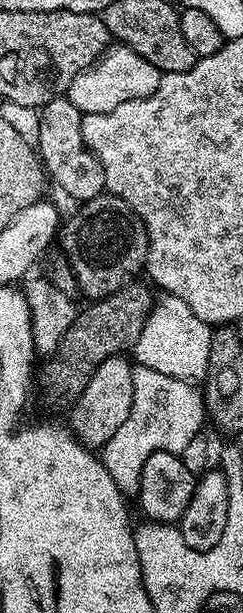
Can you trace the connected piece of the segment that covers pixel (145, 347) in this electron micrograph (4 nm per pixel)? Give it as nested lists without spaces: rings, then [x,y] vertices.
[[[170,295],[160,296],[151,308],[149,319],[145,319],[145,327],[133,350],[133,357],[136,357],[134,360],[173,379],[202,382],[209,368],[212,332],[212,326],[206,325],[204,321],[197,319],[197,315],[193,315],[193,311],[189,311],[189,303]]]

